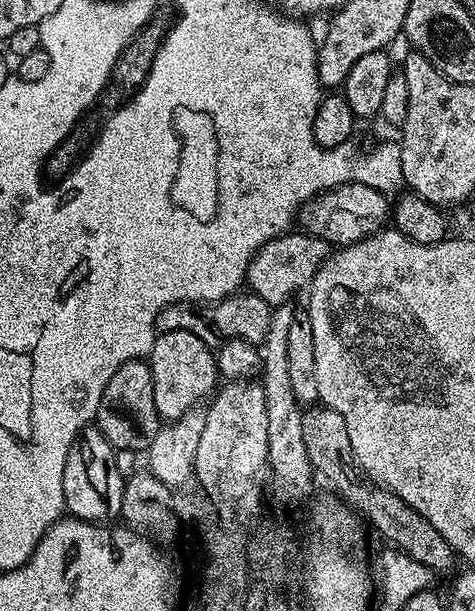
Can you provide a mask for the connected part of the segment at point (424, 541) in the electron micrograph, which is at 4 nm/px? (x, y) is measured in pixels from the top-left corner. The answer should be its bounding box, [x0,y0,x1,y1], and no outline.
[301,405,457,571]

